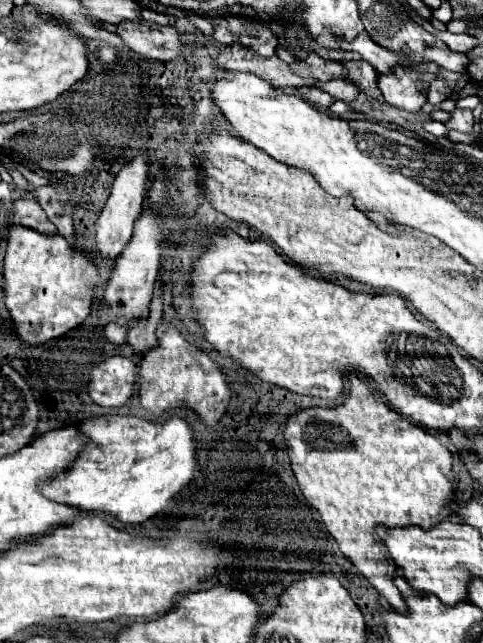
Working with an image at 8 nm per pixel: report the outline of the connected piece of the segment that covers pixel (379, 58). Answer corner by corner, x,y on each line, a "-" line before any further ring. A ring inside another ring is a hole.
361,32
361,36
357,36
357,40
353,40
353,46
345,44
345,50
359,52
381,74
391,72
393,66
403,64
403,62
409,60
403,52
399,52
399,54
397,52
389,52
381,44
375,44
367,32

